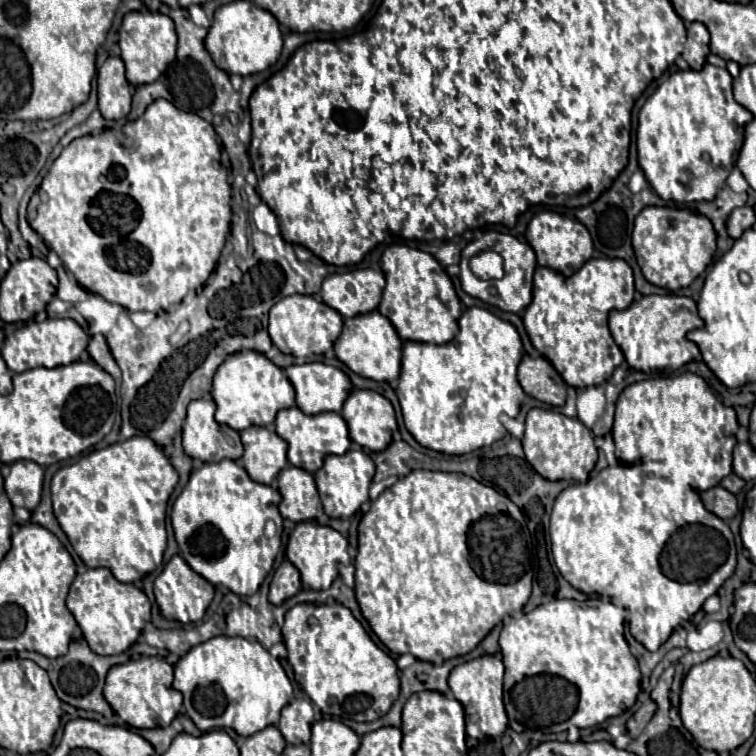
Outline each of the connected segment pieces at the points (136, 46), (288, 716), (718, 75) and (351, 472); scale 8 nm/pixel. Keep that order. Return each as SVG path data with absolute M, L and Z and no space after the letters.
M132 11L126 13L120 27L120 39L118 39L122 61L126 65L126 79L132 85L146 85L154 83L164 69L172 63L176 57L176 31L170 17L162 13L150 13L150 11Z
M294 699L284 707L280 715L278 729L284 735L286 743L290 745L302 745L310 743L310 727L314 723L314 711L312 703L306 699Z
M706 63L700 71L676 71L672 73L656 91L648 97L638 115L638 163L652 185L652 189L666 201L692 203L692 201L712 201L718 189L730 175L742 141L744 125L752 119L752 113L744 109L732 97L732 77L726 69Z
M348 451L340 457L338 455L326 457L322 469L318 469L314 473L314 477L318 481L316 487L318 487L318 493L320 493L322 505L324 505L324 513L328 517L334 517L334 519L352 517L362 507L362 503L368 501L368 487L372 483L374 471L376 471L376 467L364 451Z

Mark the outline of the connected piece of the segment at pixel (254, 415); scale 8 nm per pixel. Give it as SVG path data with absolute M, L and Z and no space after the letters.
M256 351L232 353L216 371L212 382L212 399L216 403L216 421L242 431L250 425L268 427L280 409L294 407L294 387L280 367Z

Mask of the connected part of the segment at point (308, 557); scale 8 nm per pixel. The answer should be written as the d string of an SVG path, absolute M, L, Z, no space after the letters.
M314 521L298 523L294 531L290 533L290 539L286 545L286 559L300 571L300 579L304 587L314 589L314 591L324 591L338 577L338 567L350 563L348 539L342 537L332 527L322 527Z

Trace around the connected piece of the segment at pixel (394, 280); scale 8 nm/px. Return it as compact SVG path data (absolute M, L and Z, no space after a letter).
M392 245L382 255L382 273L386 277L386 287L378 311L392 321L402 341L440 345L456 337L462 303L448 273L432 255L406 245Z

